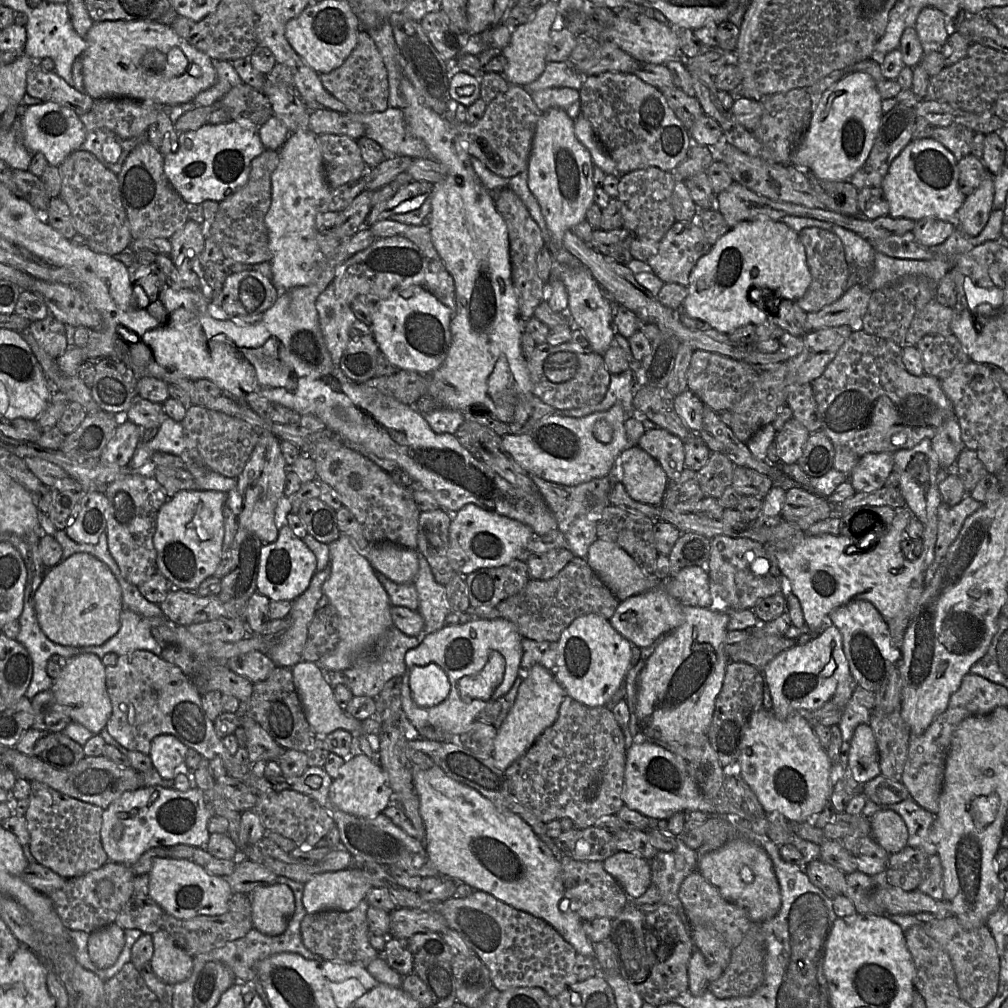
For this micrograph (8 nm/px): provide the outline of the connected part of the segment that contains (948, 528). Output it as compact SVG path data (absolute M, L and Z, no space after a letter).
M966 495L960 503L950 506L941 502L937 508L937 539L934 549L934 561L925 573L925 585L930 582L949 547L957 538L965 520L982 504L970 495Z

